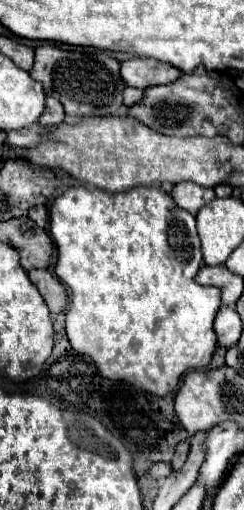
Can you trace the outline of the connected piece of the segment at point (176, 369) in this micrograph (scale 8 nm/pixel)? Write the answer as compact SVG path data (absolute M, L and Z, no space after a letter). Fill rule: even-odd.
M70 187L50 207L50 233L58 249L54 271L70 289L66 335L74 351L92 357L102 377L126 381L162 397L178 387L182 375L210 365L216 349L212 321L222 305L220 289L194 281L202 267L196 219L176 207L170 193L154 187L134 187L122 193Z

